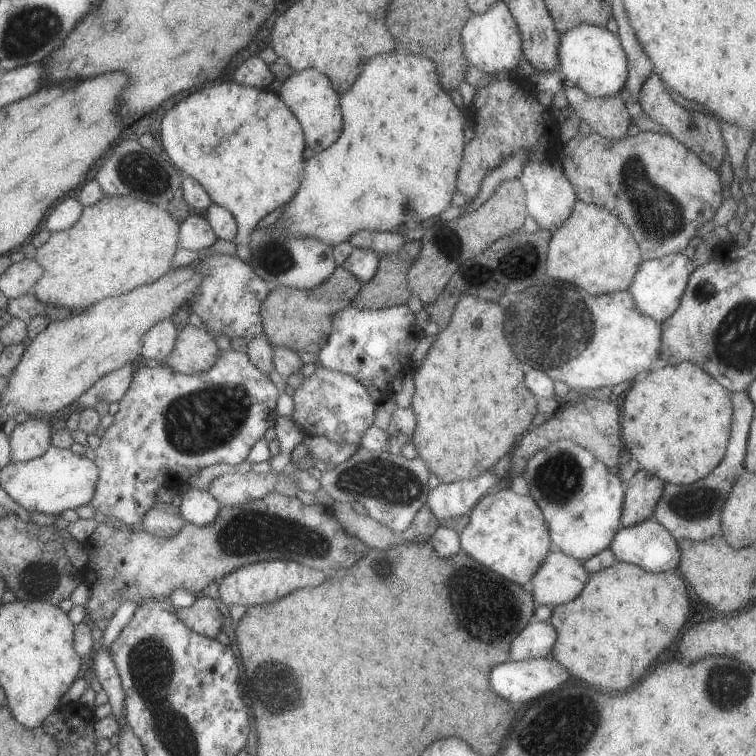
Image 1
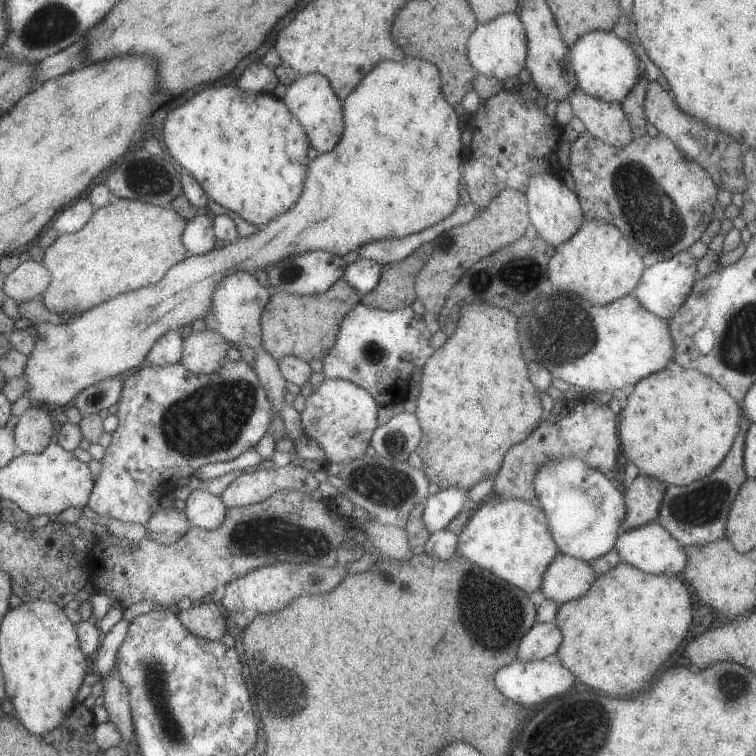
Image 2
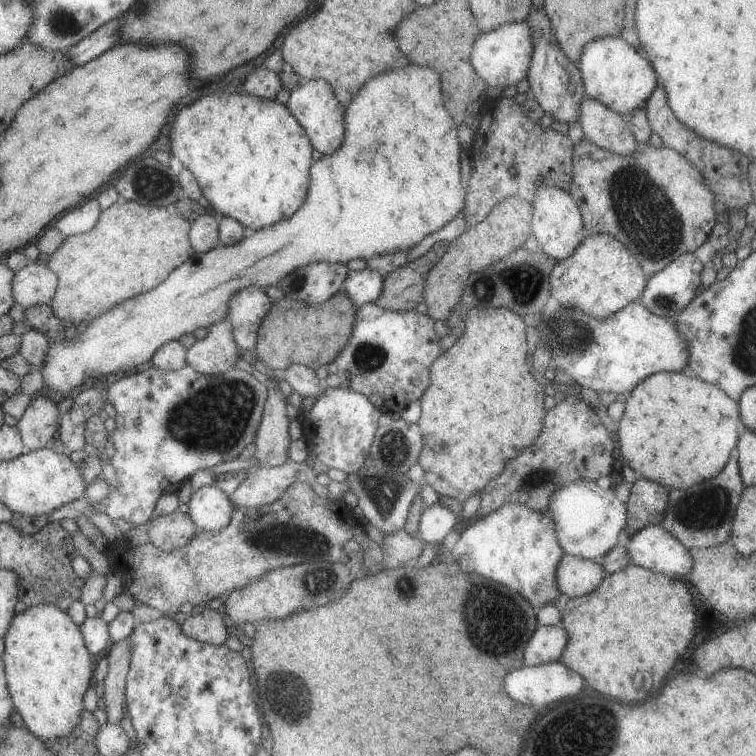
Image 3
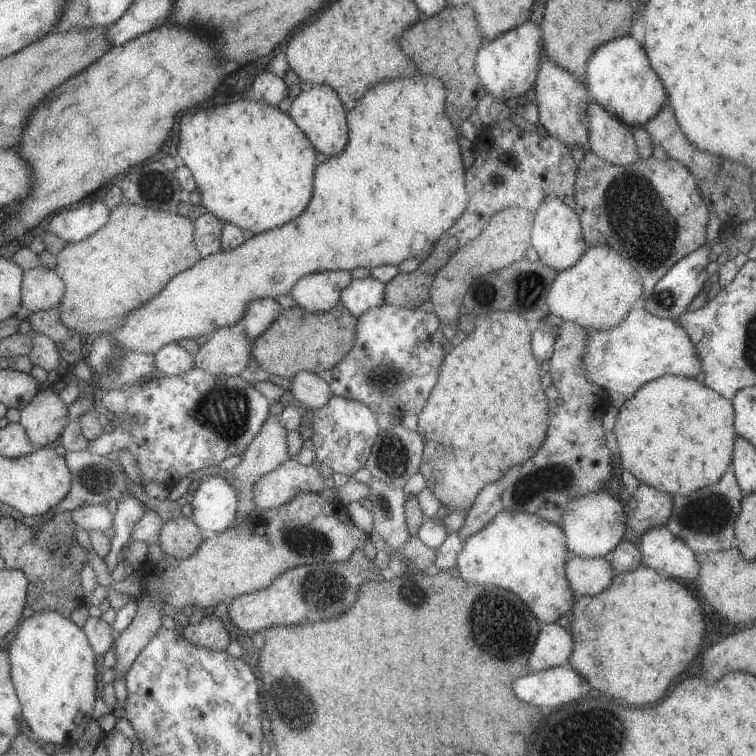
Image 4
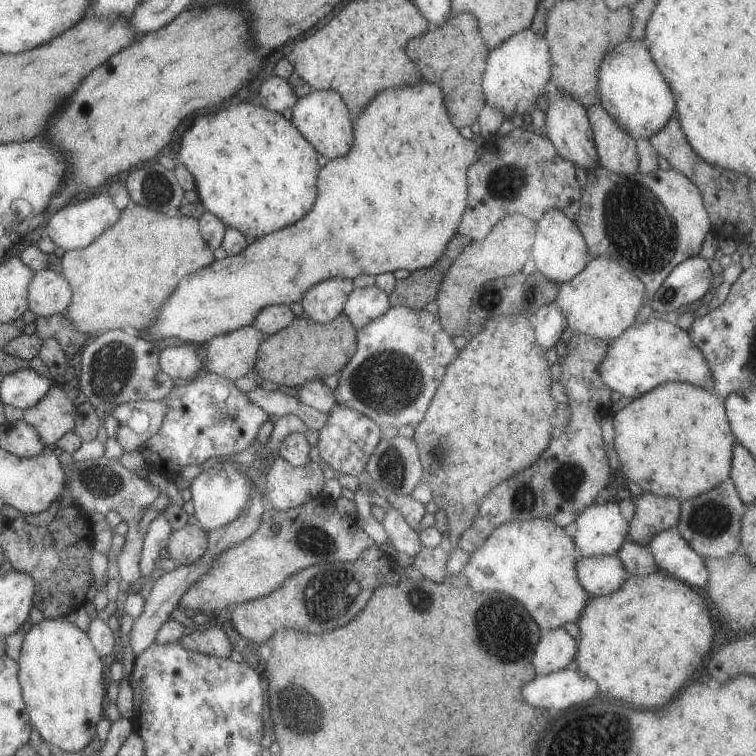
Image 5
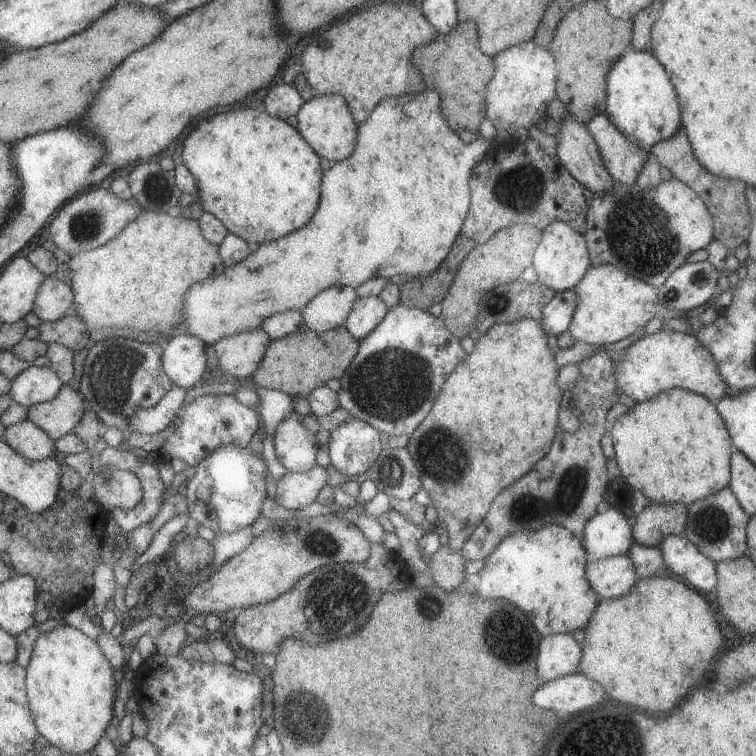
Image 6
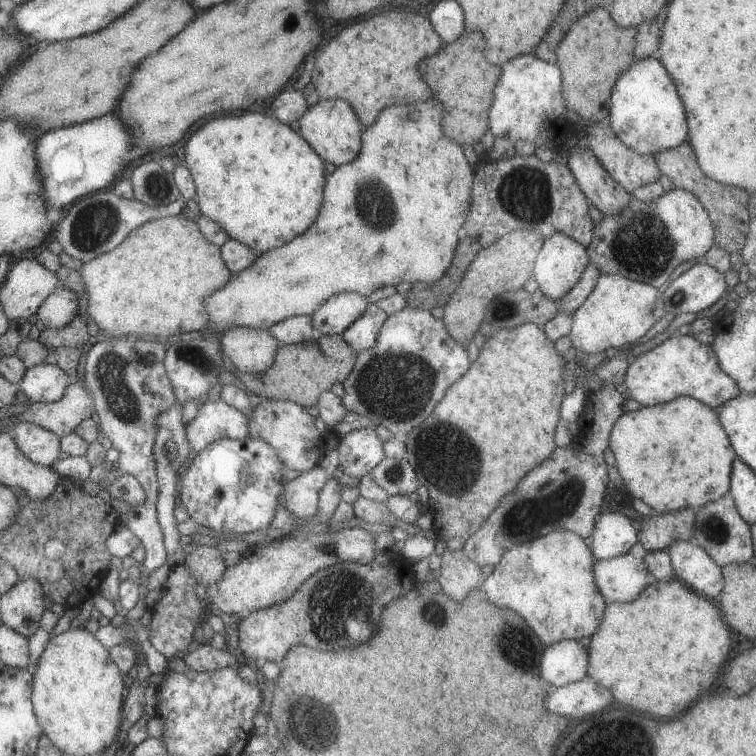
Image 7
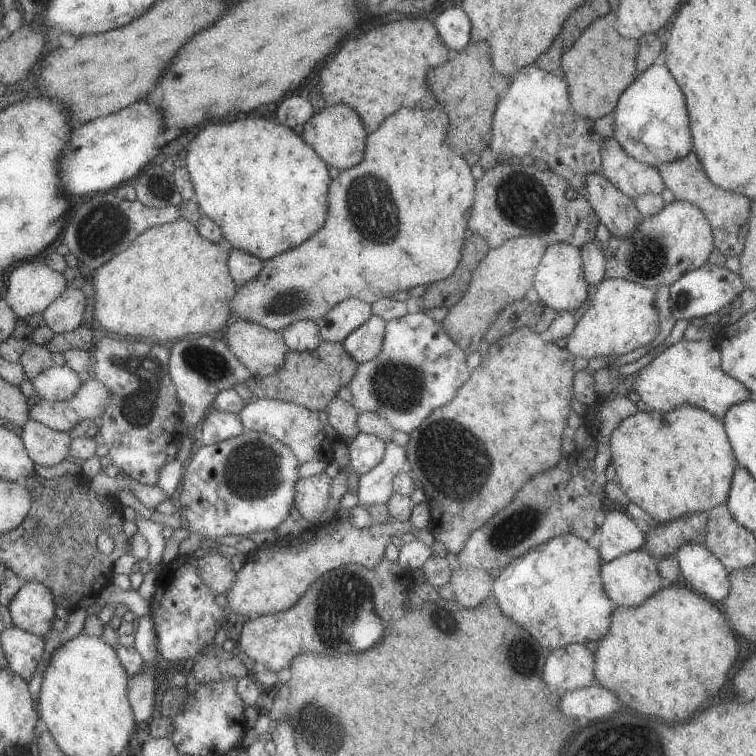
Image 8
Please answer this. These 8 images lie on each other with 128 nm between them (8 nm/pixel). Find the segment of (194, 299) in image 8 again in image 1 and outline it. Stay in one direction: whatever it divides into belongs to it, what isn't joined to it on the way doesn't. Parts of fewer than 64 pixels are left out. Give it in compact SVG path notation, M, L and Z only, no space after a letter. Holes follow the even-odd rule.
M106 195L102 197L102 200L98 201L98 204L85 206L82 216L78 219L78 222L74 223L68 230L52 232L48 242L42 246L37 247L37 253L34 259L43 268L42 278L36 283L34 295L39 301L42 301L47 305L54 305L55 307L67 307L72 312L83 311L89 306L96 304L99 300L106 297L113 297L124 294L132 289L138 288L140 285L149 285L156 282L161 276L164 276L172 266L172 260L174 260L174 254L178 247L180 225L177 220L167 211L167 209L160 208L151 202L146 202L140 199L135 199L126 195L120 195L115 197L114 195Z

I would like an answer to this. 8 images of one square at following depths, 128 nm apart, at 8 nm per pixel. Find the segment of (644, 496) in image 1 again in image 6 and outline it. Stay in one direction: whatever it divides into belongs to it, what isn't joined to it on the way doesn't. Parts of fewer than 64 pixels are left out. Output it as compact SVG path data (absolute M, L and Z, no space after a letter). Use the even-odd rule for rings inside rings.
M654 500L644 507L644 510L636 515L636 524L632 526L633 541L644 547L660 547L666 536L683 535L688 520L688 508L684 504L658 504Z

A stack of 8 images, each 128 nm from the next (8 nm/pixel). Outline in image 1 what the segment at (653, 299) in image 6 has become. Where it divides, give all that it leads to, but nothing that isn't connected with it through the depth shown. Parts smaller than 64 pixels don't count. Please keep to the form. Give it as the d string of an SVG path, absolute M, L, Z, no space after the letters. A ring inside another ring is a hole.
M577 199L570 218L551 235L547 254L547 275L556 282L583 288L591 295L612 294L629 290L643 261L640 247L630 229L617 216L610 214L605 208Z

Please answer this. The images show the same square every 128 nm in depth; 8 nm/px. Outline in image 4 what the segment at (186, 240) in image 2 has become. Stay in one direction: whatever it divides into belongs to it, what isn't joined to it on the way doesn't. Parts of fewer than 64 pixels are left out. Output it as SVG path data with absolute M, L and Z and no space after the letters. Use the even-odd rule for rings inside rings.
M206 211L194 222L195 245L202 257L216 254L221 250L221 232L225 222Z

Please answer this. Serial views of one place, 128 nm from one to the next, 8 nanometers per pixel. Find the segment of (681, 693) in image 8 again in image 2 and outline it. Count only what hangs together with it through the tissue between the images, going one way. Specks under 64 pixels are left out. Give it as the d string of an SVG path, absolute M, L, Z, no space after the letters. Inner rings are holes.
M624 562L618 563L612 570L597 576L590 590L587 590L587 593L582 598L565 602L560 606L556 624L563 634L563 641L556 655L561 660L561 663L567 669L570 669L577 678L580 678L584 684L588 684L588 686L592 686L596 690L602 690L606 694L612 694L612 696L630 696L632 692L650 690L650 684L652 684L654 676L657 678L660 675L660 667L680 648L680 644L684 642L684 638L688 636L688 630L690 630L690 623L692 622L692 600L690 599L688 588L684 584L685 581L679 576L648 574L631 564Z

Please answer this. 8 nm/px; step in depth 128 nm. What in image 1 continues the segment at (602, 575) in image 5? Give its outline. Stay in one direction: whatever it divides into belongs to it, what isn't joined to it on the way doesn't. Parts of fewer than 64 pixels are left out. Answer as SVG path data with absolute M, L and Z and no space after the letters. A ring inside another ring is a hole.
M552 549L532 577L529 591L536 605L561 605L573 601L584 590L590 573L581 561Z

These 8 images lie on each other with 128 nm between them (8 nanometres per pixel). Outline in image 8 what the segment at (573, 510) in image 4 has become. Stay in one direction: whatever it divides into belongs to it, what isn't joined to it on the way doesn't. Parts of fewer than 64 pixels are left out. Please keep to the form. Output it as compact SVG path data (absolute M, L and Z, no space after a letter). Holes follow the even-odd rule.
M620 510L608 512L599 529L600 547L598 552L604 562L646 546L645 534L627 512L620 512Z

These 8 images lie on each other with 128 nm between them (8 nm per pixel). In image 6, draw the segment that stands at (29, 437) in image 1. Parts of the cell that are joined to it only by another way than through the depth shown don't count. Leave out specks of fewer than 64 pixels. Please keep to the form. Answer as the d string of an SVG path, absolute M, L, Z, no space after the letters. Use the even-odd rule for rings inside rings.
M64 384L52 400L28 407L28 419L56 442L76 428L86 408L82 396Z

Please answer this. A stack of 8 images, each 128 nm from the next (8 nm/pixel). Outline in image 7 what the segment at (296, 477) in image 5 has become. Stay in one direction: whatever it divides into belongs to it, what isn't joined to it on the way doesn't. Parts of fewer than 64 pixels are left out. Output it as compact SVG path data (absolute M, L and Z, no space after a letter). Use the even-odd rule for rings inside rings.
M317 465L304 471L298 478L285 482L282 498L286 500L286 508L299 519L317 515L320 490L329 480L326 471Z

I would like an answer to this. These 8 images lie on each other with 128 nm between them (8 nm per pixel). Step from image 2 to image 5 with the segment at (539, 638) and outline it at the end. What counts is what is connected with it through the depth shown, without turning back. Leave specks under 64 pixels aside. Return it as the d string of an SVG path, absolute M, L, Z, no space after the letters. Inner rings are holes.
M564 627L542 632L533 660L538 676L566 669L576 658L577 650L576 640Z

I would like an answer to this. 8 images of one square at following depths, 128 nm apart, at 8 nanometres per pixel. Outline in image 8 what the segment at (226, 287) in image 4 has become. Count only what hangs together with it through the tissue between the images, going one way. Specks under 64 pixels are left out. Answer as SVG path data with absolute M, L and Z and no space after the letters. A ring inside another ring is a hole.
M402 108L386 118L378 130L369 133L362 162L340 171L330 184L326 224L300 246L264 260L264 266L254 280L237 286L236 294L230 300L232 319L242 318L281 332L292 322L316 321L326 316L336 304L348 298L358 298L373 305L380 299L392 297L396 291L410 291L415 286L429 286L448 278L461 261L475 197L475 179L468 162L446 142L448 124L448 114L444 110Z

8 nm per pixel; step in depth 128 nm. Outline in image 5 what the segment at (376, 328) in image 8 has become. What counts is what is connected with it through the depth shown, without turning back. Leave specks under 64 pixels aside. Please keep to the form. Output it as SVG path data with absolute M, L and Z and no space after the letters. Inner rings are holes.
M377 285L355 288L346 301L343 312L348 315L356 330L382 316L391 307L389 296Z

